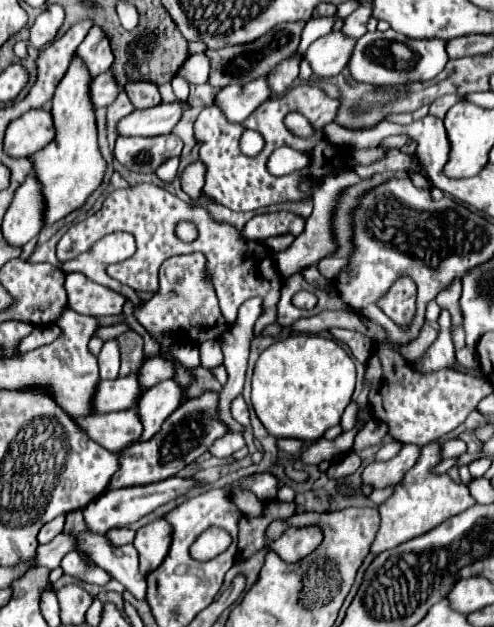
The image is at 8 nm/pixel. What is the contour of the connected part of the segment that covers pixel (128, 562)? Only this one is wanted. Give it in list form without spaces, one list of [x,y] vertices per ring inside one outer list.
[[[74,510],[70,514],[66,514],[66,524],[64,524],[64,534],[70,534],[76,538],[76,550],[86,554],[96,566],[104,568],[112,578],[120,580],[138,600],[144,600],[146,597],[147,582],[145,576],[140,574],[138,570],[138,550],[134,548],[134,544],[126,544],[126,546],[114,546],[108,542],[108,538],[104,534],[98,534],[98,532],[90,532],[86,522],[84,522],[84,516],[82,516],[82,510]]]

